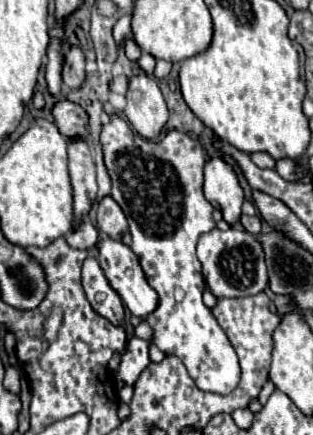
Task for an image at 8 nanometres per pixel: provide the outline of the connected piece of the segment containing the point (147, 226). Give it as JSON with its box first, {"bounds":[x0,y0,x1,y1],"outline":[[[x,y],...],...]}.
{"bounds":[101,115,239,395],"outline":[[[113,115],[111,123],[103,125],[101,133],[101,145],[105,153],[105,165],[113,181],[113,191],[111,197],[119,203],[123,209],[127,223],[129,223],[129,233],[133,237],[131,249],[137,255],[141,269],[145,273],[147,283],[157,291],[159,295],[159,305],[153,313],[147,315],[147,323],[153,329],[153,343],[167,355],[179,357],[189,375],[193,377],[195,385],[201,391],[211,391],[211,393],[221,393],[227,395],[231,393],[237,383],[239,383],[239,361],[235,355],[235,349],[231,347],[227,335],[215,321],[211,309],[203,305],[203,291],[205,291],[205,279],[201,275],[199,259],[195,255],[195,245],[199,237],[211,229],[215,229],[215,221],[211,217],[213,207],[203,195],[203,167],[205,167],[205,155],[199,145],[189,133],[181,131],[169,131],[163,135],[161,141],[147,141],[141,135],[137,135],[127,121],[121,117]]]}

